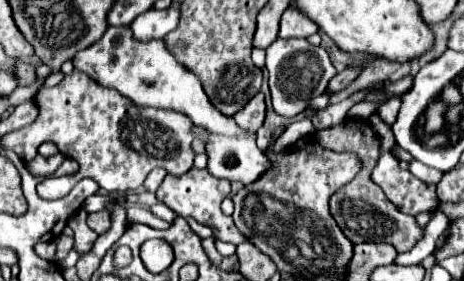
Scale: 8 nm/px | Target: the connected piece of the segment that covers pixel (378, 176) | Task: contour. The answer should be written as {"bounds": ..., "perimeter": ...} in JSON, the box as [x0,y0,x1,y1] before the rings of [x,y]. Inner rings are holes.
{"bounds":[369,113,439,217],"perimeter":[[[377,113],[369,117],[369,123],[373,127],[373,131],[377,133],[377,137],[381,139],[381,155],[379,155],[379,161],[371,173],[371,179],[383,189],[385,197],[389,201],[393,201],[393,205],[401,211],[401,213],[407,213],[411,217],[417,217],[419,213],[423,211],[433,211],[435,207],[439,207],[439,199],[435,195],[435,185],[429,185],[429,183],[423,183],[419,181],[415,175],[411,175],[407,169],[401,169],[399,167],[399,161],[395,159],[393,155],[393,147],[395,147],[395,139],[393,139],[393,133],[391,133],[391,125],[387,125]]]}

